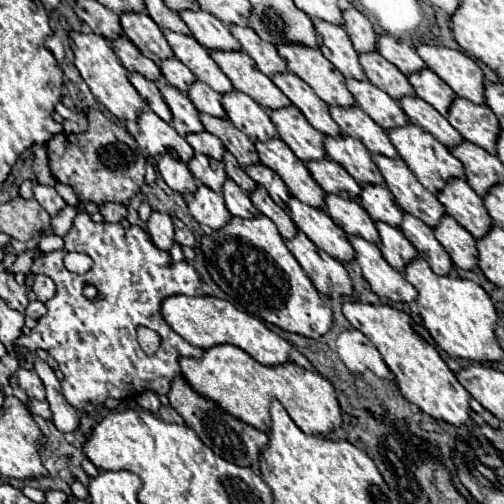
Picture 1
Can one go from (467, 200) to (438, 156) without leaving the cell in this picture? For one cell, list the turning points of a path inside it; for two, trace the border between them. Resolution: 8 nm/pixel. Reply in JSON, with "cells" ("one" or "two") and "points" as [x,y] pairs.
{"cells":"two","points":[[437,195],[439,194],[439,192],[441,192],[441,190],[443,190],[443,188],[447,185],[447,182],[449,180],[455,178],[466,180]]}

